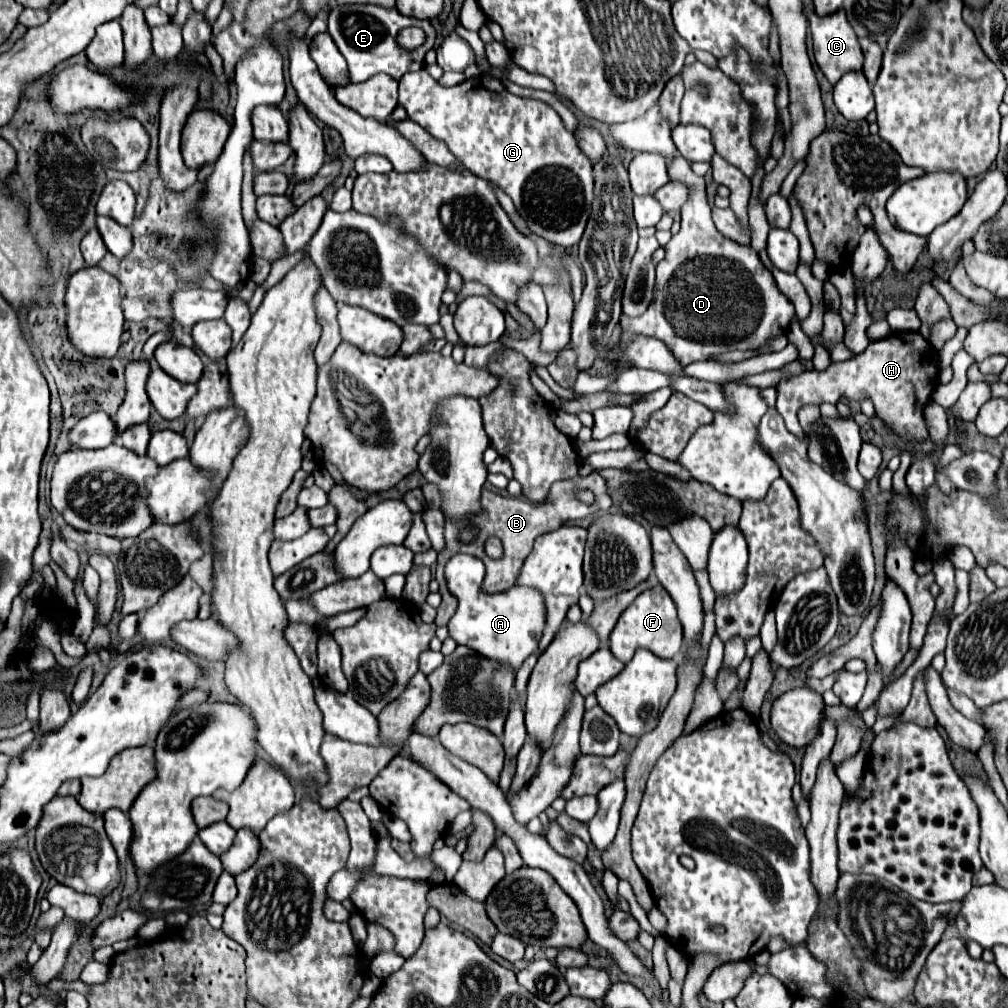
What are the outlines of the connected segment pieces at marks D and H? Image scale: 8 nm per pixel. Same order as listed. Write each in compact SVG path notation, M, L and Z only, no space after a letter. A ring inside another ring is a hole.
M677 155L667 161L667 173L671 181L681 181L689 189L689 199L681 209L681 231L673 235L671 241L665 245L667 257L657 265L655 299L651 301L651 307L639 319L621 317L619 345L609 347L605 353L605 359L615 367L633 367L633 363L625 357L623 347L629 335L647 335L653 339L661 339L681 365L689 365L695 361L707 361L715 353L757 349L769 337L785 333L791 317L795 315L791 301L777 289L771 271L761 263L759 255L751 247L739 245L715 231L715 225L711 223L711 207L707 205L705 197L705 179L691 171L691 163Z
M899 331L889 333L887 337L879 341L871 341L865 351L855 355L853 359L831 363L827 371L805 371L797 377L783 379L777 385L779 397L777 397L777 411L785 421L785 427L789 433L793 433L797 439L803 439L803 431L795 431L797 425L797 411L801 405L807 403L835 403L839 397L845 397L849 401L861 403L871 401L877 417L901 439L905 441L925 441L929 431L925 423L925 405L931 399L933 387L937 387L939 381L939 353L937 349L919 335L919 331Z

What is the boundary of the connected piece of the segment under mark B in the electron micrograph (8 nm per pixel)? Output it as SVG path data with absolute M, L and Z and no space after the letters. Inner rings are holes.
M591 473L589 477L575 477L575 479L567 479L567 481L559 481L555 485L551 485L551 497L547 497L543 503L533 505L531 501L523 501L523 499L515 499L515 497L503 497L499 493L491 493L491 491L483 491L481 495L481 513L471 517L479 527L481 533L477 535L477 541L471 545L461 545L457 541L457 531L455 529L455 519L445 515L445 549L439 553L439 557L451 557L453 553L471 553L477 559L481 559L485 563L485 579L483 579L483 591L485 593L499 593L499 591L507 591L517 575L519 575L519 567L523 565L523 559L527 559L527 555L533 549L533 543L539 535L545 535L549 531L559 529L561 525L565 525L567 521L575 521L575 519L583 519L587 515L593 515L595 511L609 511L611 509L611 497L607 493L607 483L599 473ZM581 489L589 489L593 491L593 505L587 505L583 501L577 499L577 493ZM487 537L497 537L503 543L503 557L501 559L491 559L485 555L485 541Z

